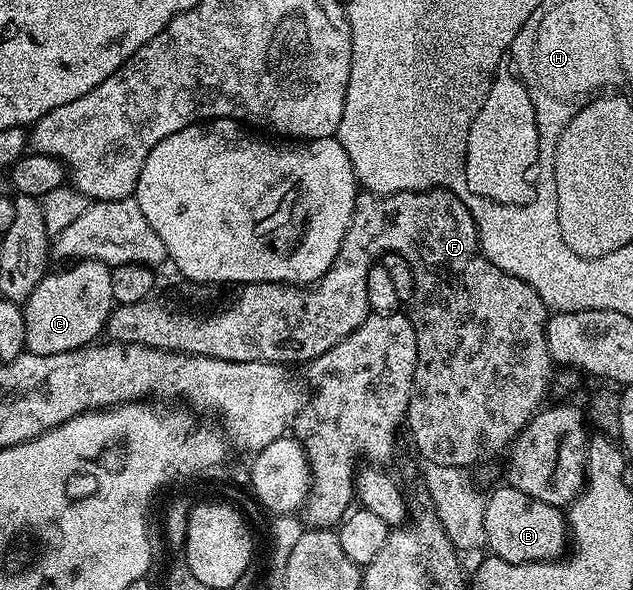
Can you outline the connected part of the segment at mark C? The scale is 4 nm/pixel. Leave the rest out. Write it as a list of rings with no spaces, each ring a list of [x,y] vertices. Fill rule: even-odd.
[[[81,258],[72,261],[66,268],[44,274],[41,284],[33,288],[33,292],[22,303],[23,315],[25,316],[25,344],[26,353],[37,356],[53,356],[57,352],[69,352],[79,350],[82,346],[92,345],[96,341],[98,334],[104,333],[107,318],[111,315],[113,307],[116,305],[113,300],[113,288],[111,287],[109,276],[111,267],[97,260]]]

